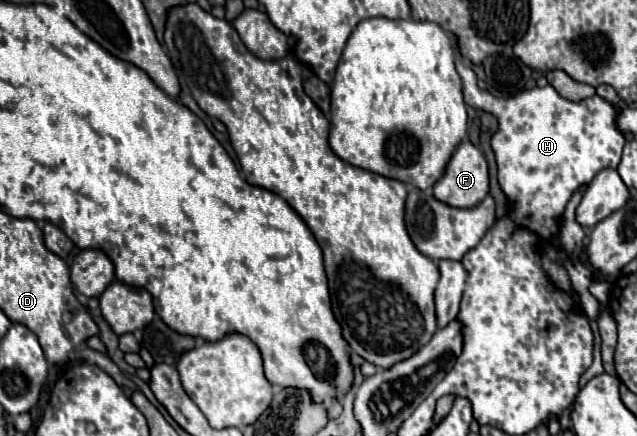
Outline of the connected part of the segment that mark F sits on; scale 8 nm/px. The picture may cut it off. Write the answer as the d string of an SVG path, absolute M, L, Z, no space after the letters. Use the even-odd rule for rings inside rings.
M469 140L459 142L445 166L445 174L433 186L433 196L455 208L471 208L479 204L487 196L487 192L489 192L489 172L485 156Z

